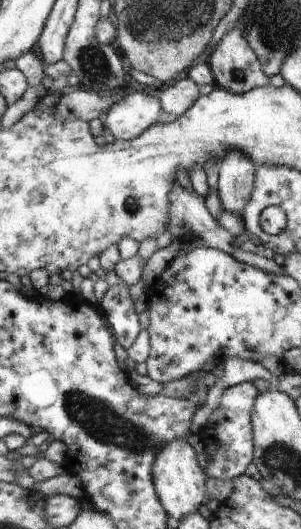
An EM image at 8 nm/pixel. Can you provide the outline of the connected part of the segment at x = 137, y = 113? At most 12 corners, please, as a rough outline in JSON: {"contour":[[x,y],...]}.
{"contour":[[130,94],[108,110],[103,126],[132,140],[155,125],[162,104]]}

